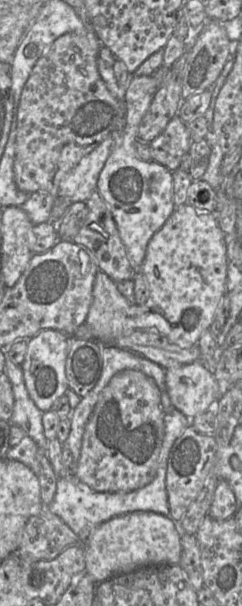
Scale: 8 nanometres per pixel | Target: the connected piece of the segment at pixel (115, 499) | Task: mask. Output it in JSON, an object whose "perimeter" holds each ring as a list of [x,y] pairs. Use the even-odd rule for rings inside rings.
{"perimeter":[[[170,413],[164,416],[164,438],[158,457],[158,468],[154,479],[146,486],[130,492],[97,492],[88,485],[82,483],[70,472],[65,477],[58,478],[57,490],[53,501],[49,504],[52,513],[59,516],[80,538],[83,545],[89,540],[92,532],[103,522],[134,511],[155,512],[169,516],[170,509],[166,490],[167,460],[171,447],[174,443],[173,429],[174,418]]]}

